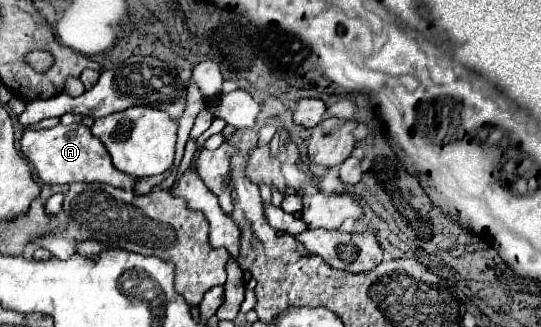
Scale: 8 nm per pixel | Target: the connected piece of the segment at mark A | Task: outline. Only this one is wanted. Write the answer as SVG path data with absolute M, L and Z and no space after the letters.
M57 124L51 130L25 130L21 138L21 152L27 160L31 160L37 176L45 184L73 184L73 182L103 182L123 190L135 190L135 182L139 178L131 178L125 172L119 172L105 146L91 136L89 128L83 124L61 126Z

